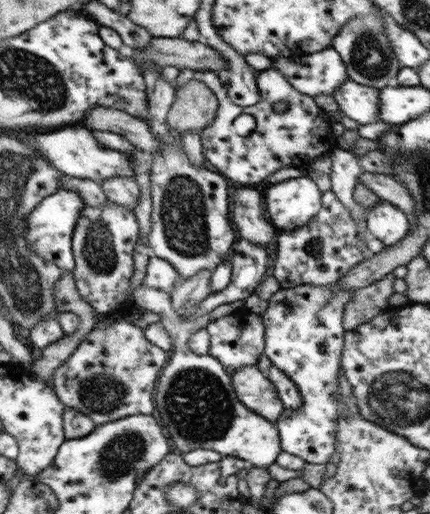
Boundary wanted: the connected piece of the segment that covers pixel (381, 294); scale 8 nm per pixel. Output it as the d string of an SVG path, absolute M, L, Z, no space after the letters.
M393 272L388 273L383 279L354 292L347 305L344 305L343 325L346 330L359 327L389 308L389 297L395 293L395 278Z

